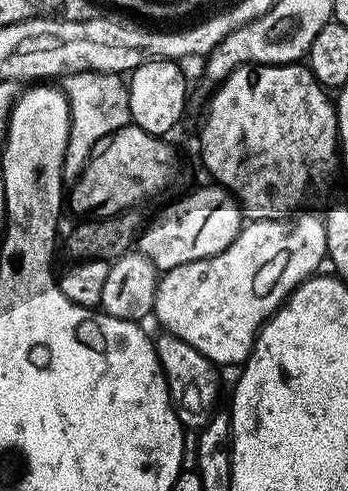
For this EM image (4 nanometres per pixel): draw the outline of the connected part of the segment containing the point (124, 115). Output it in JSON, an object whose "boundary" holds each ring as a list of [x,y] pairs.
{"boundary":[[[81,71],[78,75],[64,76],[63,90],[65,100],[69,102],[69,140],[64,172],[66,180],[72,181],[81,174],[102,141],[108,140],[121,127],[130,126],[129,89],[121,75]]]}

